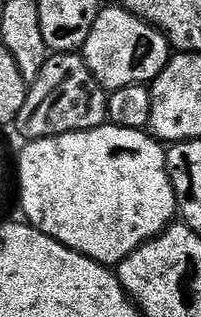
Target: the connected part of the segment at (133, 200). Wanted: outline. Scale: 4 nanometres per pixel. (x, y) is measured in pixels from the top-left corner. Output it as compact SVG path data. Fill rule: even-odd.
M103 124L91 130L73 130L67 134L57 134L51 138L35 138L27 141L25 145L22 155L18 158L18 190L22 193L22 210L26 213L24 215L25 221L31 226L38 227L46 234L51 234L57 242L72 244L75 250L88 252L91 258L105 260L110 264L121 262L138 245L147 241L151 236L157 235L173 219L170 217L176 214L174 186L170 183L170 173L166 167L166 150L163 143L147 133L145 129Z

